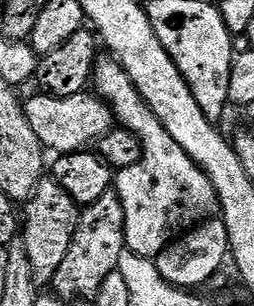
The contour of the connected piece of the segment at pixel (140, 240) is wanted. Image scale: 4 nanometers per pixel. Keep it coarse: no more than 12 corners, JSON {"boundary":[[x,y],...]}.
{"boundary":[[111,56],[94,93],[143,145],[114,175],[123,241],[151,260],[220,213],[209,176]]}

